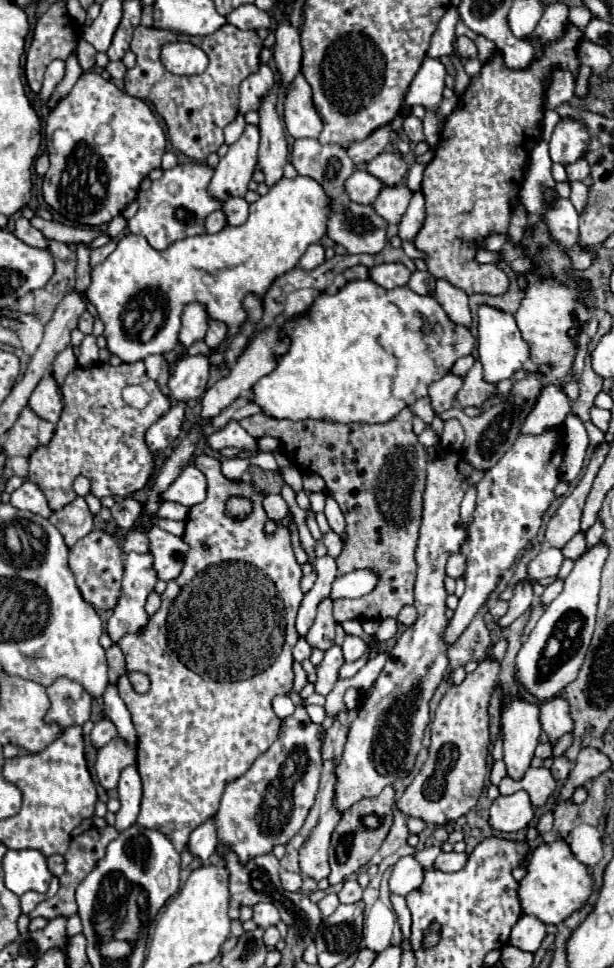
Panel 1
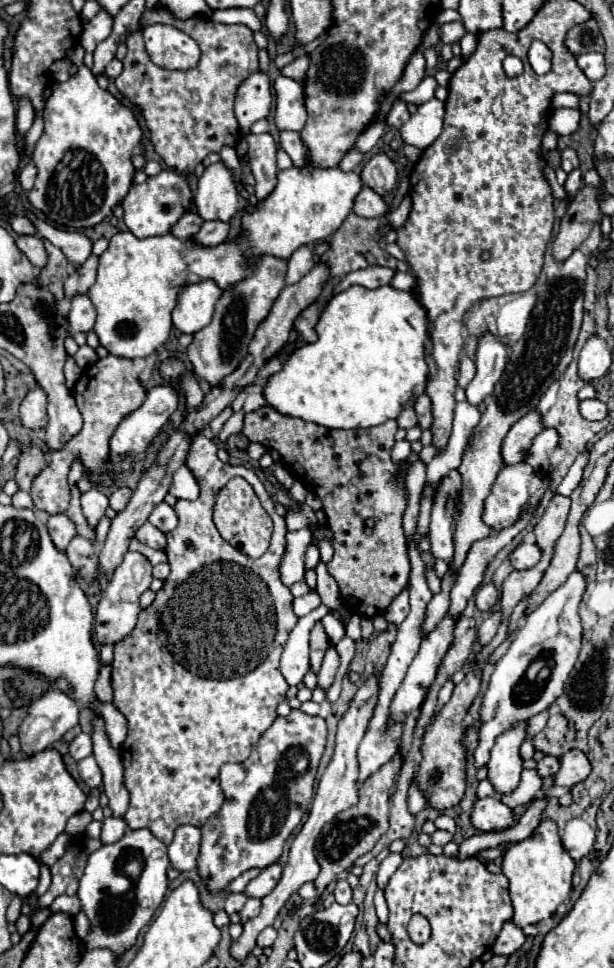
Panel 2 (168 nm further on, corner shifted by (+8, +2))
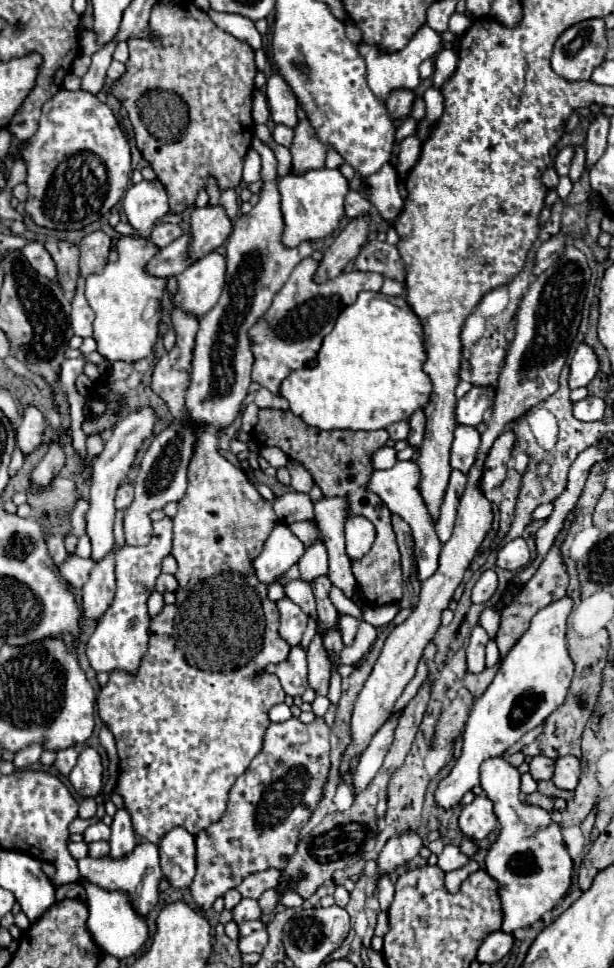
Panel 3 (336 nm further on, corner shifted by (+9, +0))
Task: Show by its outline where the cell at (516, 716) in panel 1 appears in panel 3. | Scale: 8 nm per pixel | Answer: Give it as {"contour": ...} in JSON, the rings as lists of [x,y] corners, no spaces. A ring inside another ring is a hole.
{"contour":[[[503,756],[485,760],[481,766],[481,788],[487,794],[487,798],[493,802],[493,814],[499,822],[499,834],[495,842],[491,844],[487,856],[485,856],[485,870],[491,878],[497,880],[497,892],[501,900],[501,912],[503,912],[503,932],[515,932],[519,928],[531,926],[537,920],[543,918],[545,912],[549,912],[569,890],[571,886],[571,874],[573,874],[573,860],[569,852],[565,850],[565,842],[561,836],[561,826],[551,818],[551,814],[539,806],[531,806],[521,798],[519,792],[519,772],[507,764]]]}

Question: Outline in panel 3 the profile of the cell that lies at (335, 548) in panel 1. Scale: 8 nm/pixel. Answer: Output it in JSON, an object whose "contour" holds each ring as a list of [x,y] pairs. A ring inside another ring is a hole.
{"contour":[[[333,588],[333,590],[331,590],[331,602],[335,604],[335,608],[337,608],[341,614],[349,614],[349,616],[361,618],[359,606],[355,606],[339,588]]]}

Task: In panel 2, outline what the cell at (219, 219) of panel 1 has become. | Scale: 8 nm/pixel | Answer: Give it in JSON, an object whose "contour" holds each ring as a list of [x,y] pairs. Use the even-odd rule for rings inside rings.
{"contour":[[[188,212],[188,214],[184,214],[184,218],[180,218],[180,222],[172,228],[172,234],[174,236],[178,236],[178,238],[192,238],[198,230],[200,230],[200,226],[202,226],[202,216],[200,214],[196,214],[196,212]]]}

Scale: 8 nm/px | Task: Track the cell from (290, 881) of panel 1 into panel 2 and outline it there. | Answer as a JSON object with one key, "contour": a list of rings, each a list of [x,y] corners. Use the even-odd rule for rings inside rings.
{"contour":[[[272,864],[268,868],[264,868],[260,872],[260,876],[256,876],[244,890],[244,894],[248,896],[254,896],[254,898],[264,898],[266,894],[270,894],[276,886],[276,882],[280,880],[280,874],[282,874],[282,866],[280,864]]]}

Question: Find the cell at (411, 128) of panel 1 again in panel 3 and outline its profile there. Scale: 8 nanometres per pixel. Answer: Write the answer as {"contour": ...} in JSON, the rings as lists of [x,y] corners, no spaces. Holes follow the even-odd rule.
{"contour":[[[397,88],[397,90],[393,90],[387,96],[387,110],[391,112],[391,118],[397,120],[397,122],[407,118],[409,112],[411,112],[413,100],[415,100],[413,90],[409,90],[409,88]]]}

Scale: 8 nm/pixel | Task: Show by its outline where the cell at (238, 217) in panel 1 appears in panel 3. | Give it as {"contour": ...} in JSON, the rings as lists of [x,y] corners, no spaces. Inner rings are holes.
{"contour":[[[183,234],[181,238],[173,240],[167,248],[161,248],[145,266],[147,274],[155,278],[167,278],[167,276],[177,276],[187,268],[191,262],[187,258],[187,248],[189,248],[189,234]]]}

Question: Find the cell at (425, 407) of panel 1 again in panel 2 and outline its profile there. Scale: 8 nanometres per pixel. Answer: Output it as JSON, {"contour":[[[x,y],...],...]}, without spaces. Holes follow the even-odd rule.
{"contour":[[[406,408],[406,410],[402,410],[402,414],[400,414],[396,420],[398,420],[398,426],[400,426],[400,428],[406,428],[406,430],[412,428],[412,426],[418,422],[414,408]]]}

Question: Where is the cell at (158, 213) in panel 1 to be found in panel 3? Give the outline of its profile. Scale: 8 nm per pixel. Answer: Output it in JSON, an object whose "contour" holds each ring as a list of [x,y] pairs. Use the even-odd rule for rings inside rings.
{"contour":[[[143,180],[127,188],[123,198],[123,210],[129,218],[129,224],[143,238],[147,238],[157,220],[169,214],[169,196],[159,180]]]}

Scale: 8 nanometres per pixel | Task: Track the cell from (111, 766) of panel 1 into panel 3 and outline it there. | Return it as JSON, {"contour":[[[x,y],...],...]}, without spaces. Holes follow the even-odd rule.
{"contour":[[[81,748],[75,768],[69,774],[69,782],[83,798],[95,798],[101,792],[101,756],[95,748]]]}

